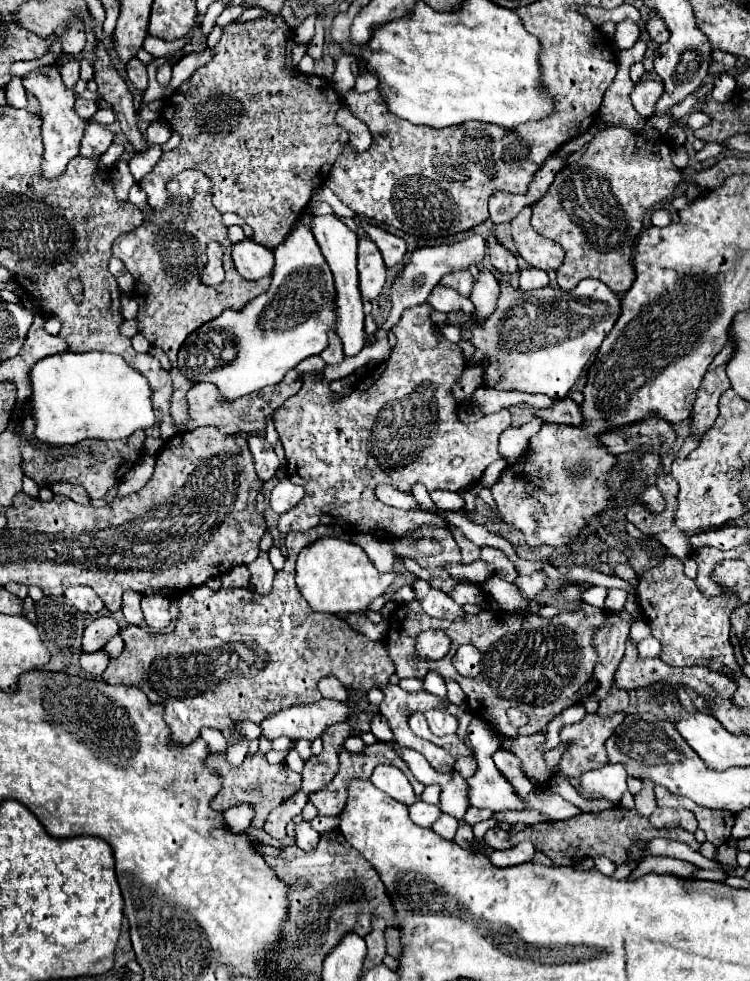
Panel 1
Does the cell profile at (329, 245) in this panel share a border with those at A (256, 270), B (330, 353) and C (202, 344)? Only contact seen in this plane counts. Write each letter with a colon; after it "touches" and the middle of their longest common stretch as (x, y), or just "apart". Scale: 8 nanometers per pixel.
A: apart
B: touches (340, 341)
C: touches (331, 274)

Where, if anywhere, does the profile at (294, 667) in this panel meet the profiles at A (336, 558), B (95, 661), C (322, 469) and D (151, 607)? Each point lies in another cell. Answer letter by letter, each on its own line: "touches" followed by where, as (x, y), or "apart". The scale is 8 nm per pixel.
A: touches (295, 575)
B: touches (105, 669)
C: touches (317, 525)
D: touches (152, 630)

